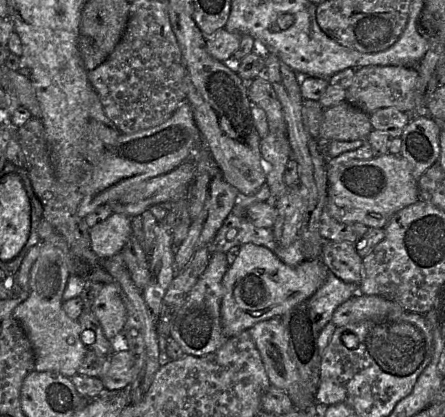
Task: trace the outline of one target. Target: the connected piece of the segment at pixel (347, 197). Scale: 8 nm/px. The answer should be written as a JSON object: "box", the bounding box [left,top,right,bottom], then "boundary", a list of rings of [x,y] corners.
{"box":[325,153,420,228],"boundary":[[[387,153],[371,159],[352,159],[329,168],[325,209],[341,223],[362,223],[369,228],[385,228],[390,218],[401,209],[420,200],[418,179],[413,177],[410,164],[401,155]]]}

